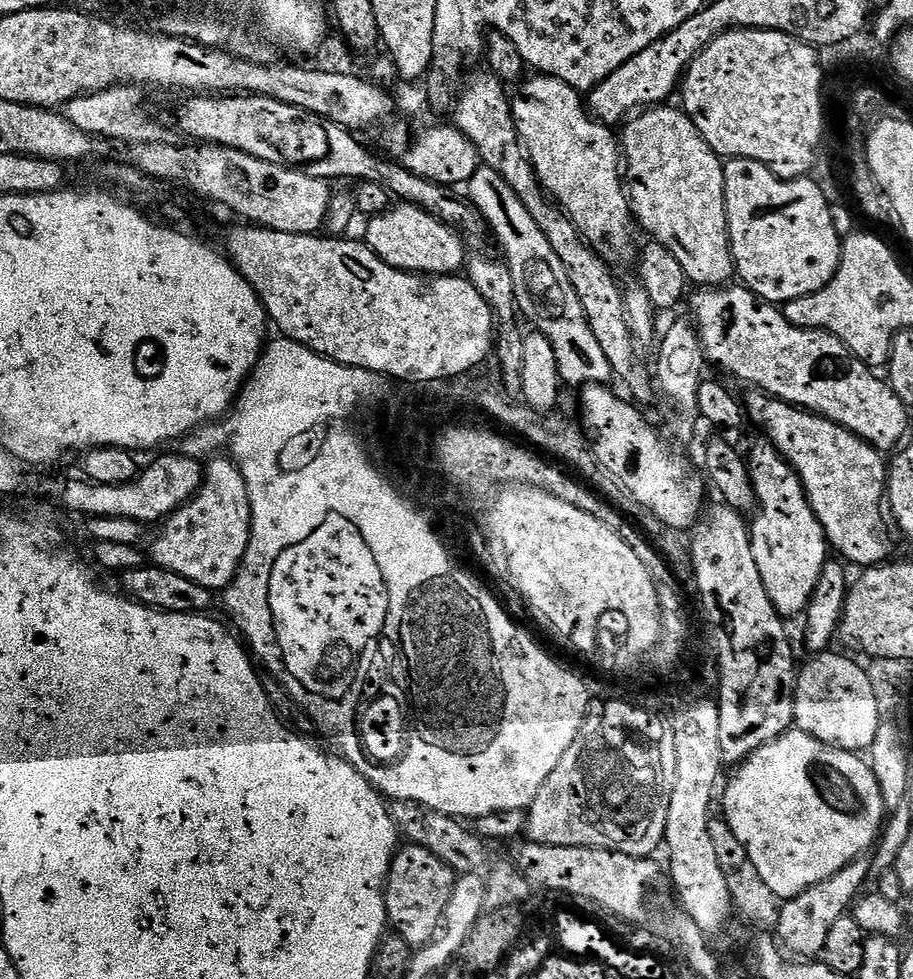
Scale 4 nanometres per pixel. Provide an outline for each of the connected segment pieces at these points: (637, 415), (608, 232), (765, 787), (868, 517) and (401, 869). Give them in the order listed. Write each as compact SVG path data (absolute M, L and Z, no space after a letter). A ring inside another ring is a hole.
M590 383L586 384L579 393L581 394L580 408L584 411L582 428L587 433L587 437L594 442L598 458L606 465L607 469L611 469L611 472L623 481L626 487L634 490L635 497L642 502L643 506L653 510L654 514L662 518L662 521L670 526L691 529L706 504L706 498L704 498L705 477L699 471L696 473L692 469L691 462L686 457L679 456L680 452L673 450L655 427L652 429L648 425L647 418L636 409L639 407L635 403L629 402L623 395L621 395L622 397L615 396L610 388L607 383Z
M536 74L533 77L520 92L524 100L513 99L511 106L516 134L526 149L527 159L536 169L536 177L601 256L620 260L630 255L634 217L622 183L622 149L617 133L590 115L577 89L553 76Z
M785 730L745 756L741 768L729 778L722 816L746 848L759 877L782 901L792 900L808 887L838 874L850 854L863 853L877 839L886 809L878 778L872 773L871 763L862 757L835 744L823 744L805 732Z
M752 390L749 393L748 406L746 402L747 419L752 419L758 427L764 428L765 434L768 435L765 437L800 477L810 506L828 535L829 545L835 551L837 548L845 556L843 559L851 565L854 563L860 564L859 566L871 566L885 563L889 559L888 540L884 537L884 516L880 513L880 503L883 505L886 500L889 471L885 457L868 441L848 431L843 424L836 424L833 420L827 420L825 416L816 415L815 412L795 408L785 400L777 400L766 392Z
M405 843L392 857L388 878L384 881L388 923L394 929L395 935L403 938L413 949L424 947L435 928L440 925L457 877L451 866L435 857L430 850L414 843Z

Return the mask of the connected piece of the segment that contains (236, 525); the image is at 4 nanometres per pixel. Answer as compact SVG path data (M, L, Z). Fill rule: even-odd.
M220 459L207 461L203 484L183 508L159 525L160 533L152 544L151 563L155 567L182 574L182 578L209 590L227 589L235 581L254 527L246 482L231 459Z

